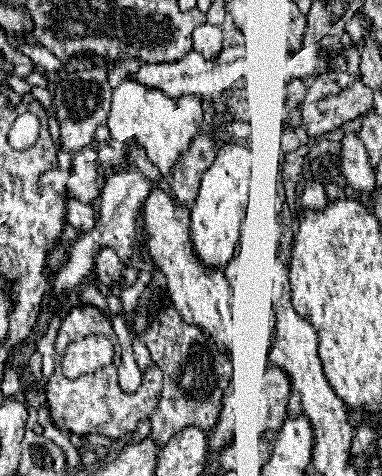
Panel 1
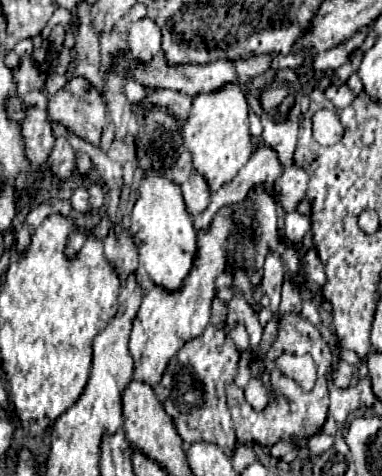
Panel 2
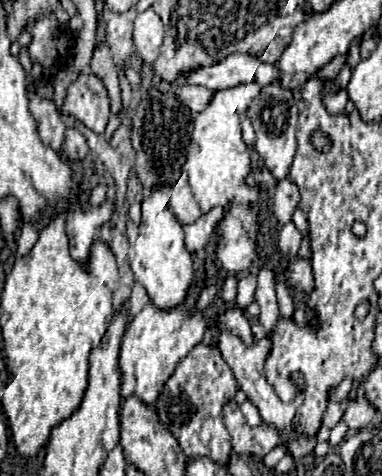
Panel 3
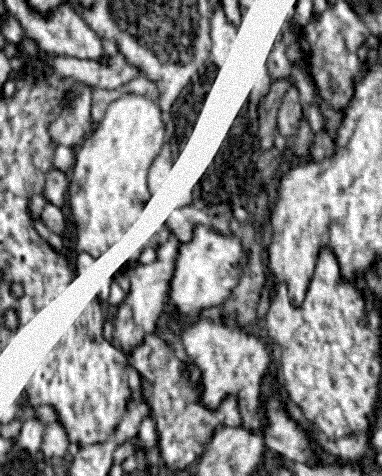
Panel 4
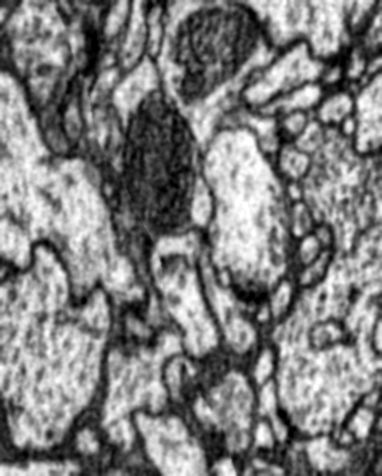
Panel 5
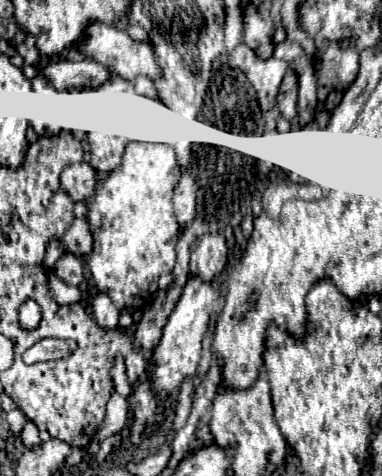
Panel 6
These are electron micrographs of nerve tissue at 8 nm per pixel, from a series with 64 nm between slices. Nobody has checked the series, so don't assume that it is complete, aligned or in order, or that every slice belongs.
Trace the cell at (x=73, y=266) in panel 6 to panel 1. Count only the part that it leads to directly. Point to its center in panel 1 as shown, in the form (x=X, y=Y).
(x=81, y=216)

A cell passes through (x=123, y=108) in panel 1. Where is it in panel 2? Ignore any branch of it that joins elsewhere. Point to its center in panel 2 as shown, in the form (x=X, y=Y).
(x=216, y=133)

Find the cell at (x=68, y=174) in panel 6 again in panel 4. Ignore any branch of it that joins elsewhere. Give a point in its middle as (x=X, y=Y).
(x=68, y=130)

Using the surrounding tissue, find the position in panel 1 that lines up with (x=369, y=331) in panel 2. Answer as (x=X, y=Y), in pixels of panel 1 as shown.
(x=5, y=322)

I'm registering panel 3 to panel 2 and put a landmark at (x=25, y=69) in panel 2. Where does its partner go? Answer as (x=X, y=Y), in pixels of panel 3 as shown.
(x=32, y=59)

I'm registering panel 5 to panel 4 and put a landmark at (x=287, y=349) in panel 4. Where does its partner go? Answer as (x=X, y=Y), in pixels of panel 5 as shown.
(x=89, y=337)

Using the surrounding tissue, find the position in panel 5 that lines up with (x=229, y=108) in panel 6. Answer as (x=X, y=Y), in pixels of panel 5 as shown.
(x=158, y=129)

